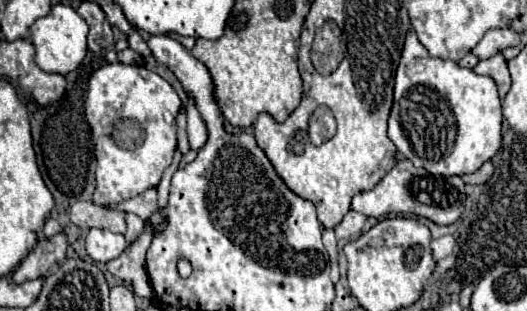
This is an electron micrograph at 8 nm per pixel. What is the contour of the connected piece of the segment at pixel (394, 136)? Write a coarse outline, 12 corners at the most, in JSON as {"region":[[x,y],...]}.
{"region":[[410,29],[388,135],[432,175],[502,147],[492,77]]}

